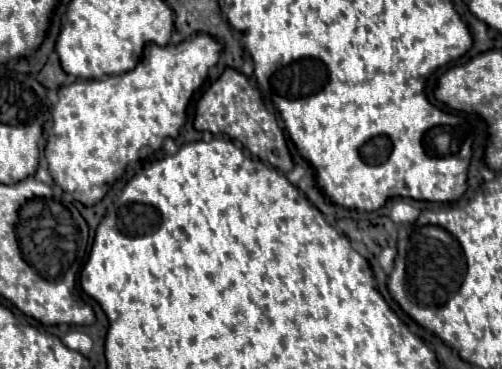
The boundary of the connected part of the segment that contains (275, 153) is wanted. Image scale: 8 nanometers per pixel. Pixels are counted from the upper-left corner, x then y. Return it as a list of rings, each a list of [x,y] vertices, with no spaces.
[[[227,68],[199,98],[195,106],[193,126],[195,130],[207,130],[211,134],[219,132],[227,134],[231,140],[247,148],[251,156],[269,162],[273,168],[279,168],[283,174],[287,174],[293,168],[285,136],[277,124],[275,114],[263,106],[261,94],[251,86],[249,78],[233,68]]]

